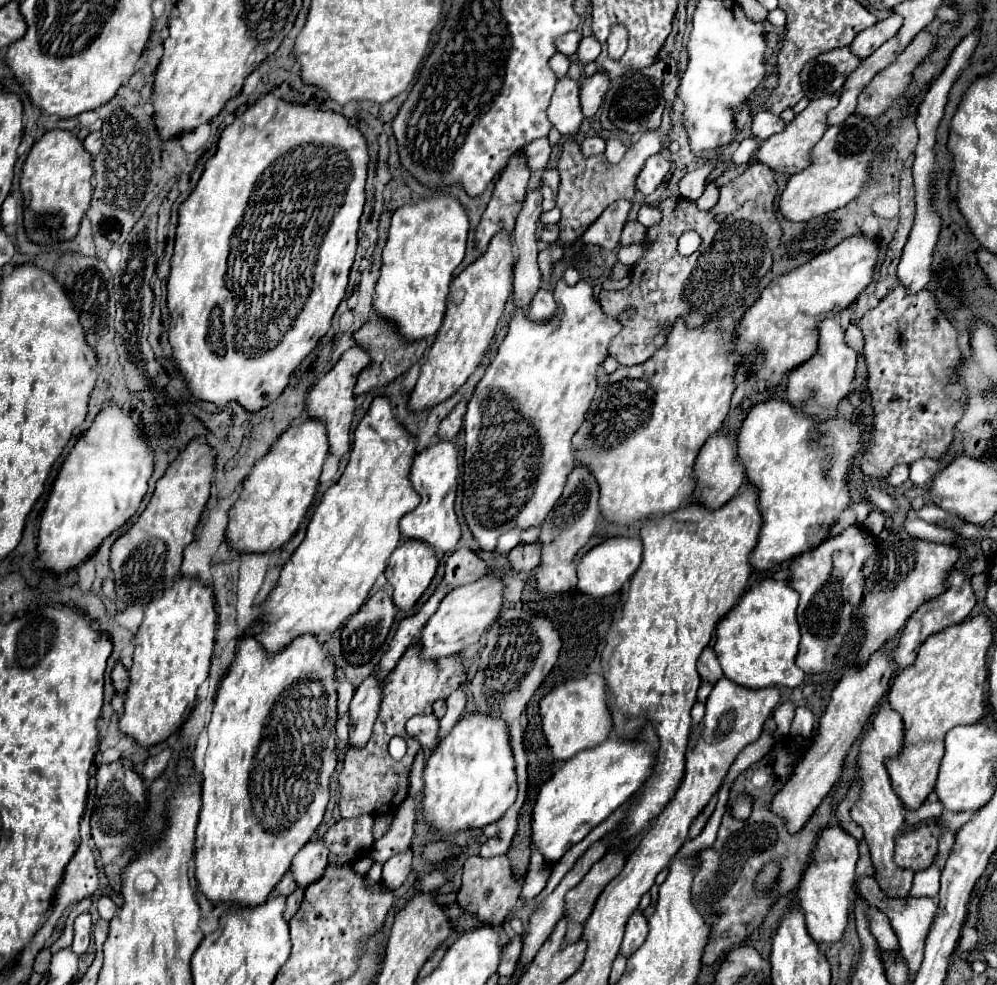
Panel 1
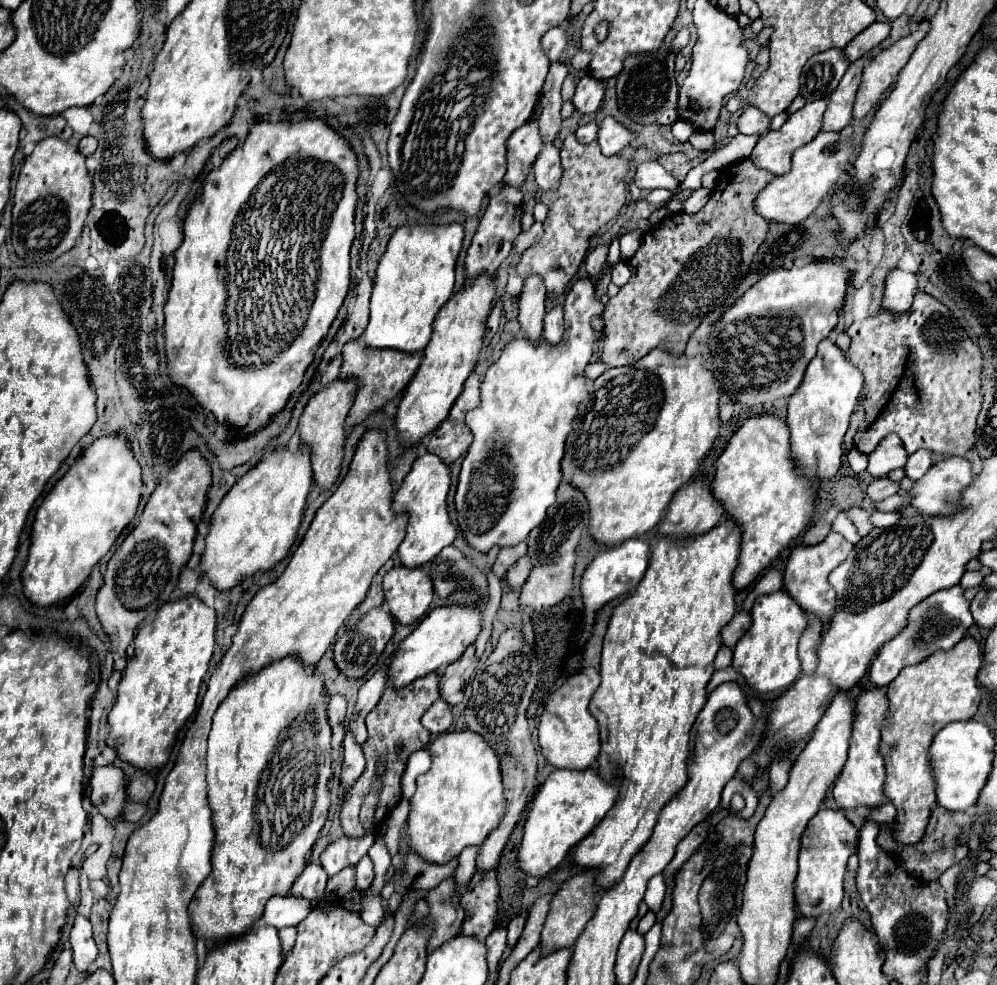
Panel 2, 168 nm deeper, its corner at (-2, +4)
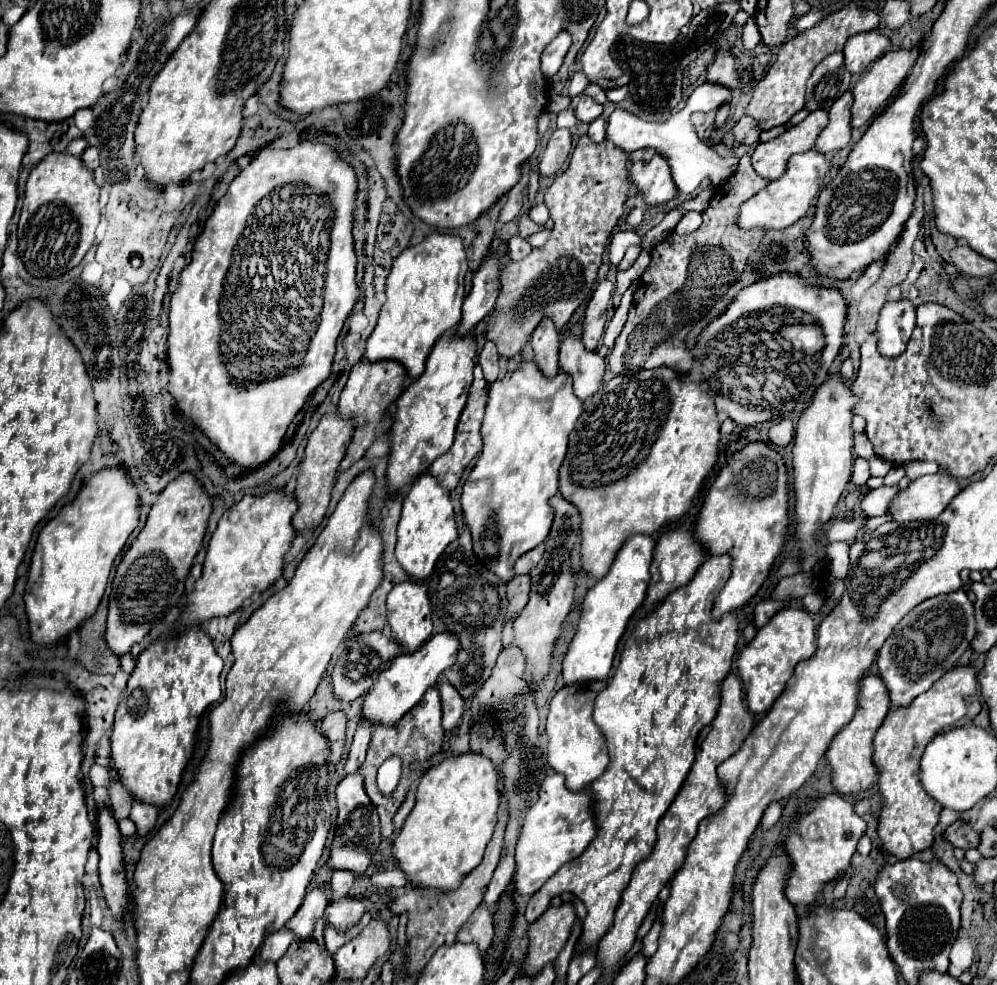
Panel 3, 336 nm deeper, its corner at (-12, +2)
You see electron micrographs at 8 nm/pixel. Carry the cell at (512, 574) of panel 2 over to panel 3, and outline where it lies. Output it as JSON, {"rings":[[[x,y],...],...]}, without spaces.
{"rings":[[[519,575],[515,579],[511,579],[507,585],[507,599],[509,599],[509,611],[511,615],[519,615],[519,611],[527,605],[529,599],[529,587],[531,587],[531,579],[529,575]]]}

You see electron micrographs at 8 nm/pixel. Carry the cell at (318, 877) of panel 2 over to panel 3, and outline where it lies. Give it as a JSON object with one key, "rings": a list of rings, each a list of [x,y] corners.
{"rings":[[[315,887],[311,893],[305,895],[303,905],[299,911],[293,915],[293,919],[287,921],[287,929],[297,937],[297,939],[307,939],[313,935],[315,923],[323,917],[323,911],[327,907],[327,895],[329,891],[325,887]]]}

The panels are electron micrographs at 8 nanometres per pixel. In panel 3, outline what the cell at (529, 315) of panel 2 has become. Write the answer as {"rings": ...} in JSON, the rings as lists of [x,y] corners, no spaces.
{"rings":[[[543,319],[543,323],[539,323],[531,337],[531,345],[535,351],[535,363],[547,379],[553,379],[559,373],[559,343],[561,337],[557,329],[551,325],[549,319]]]}

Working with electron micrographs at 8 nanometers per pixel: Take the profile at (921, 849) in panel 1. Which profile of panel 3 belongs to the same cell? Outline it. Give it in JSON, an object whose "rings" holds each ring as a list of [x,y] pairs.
{"rings":[[[963,821],[953,823],[945,831],[945,837],[951,841],[953,847],[961,847],[961,849],[975,849],[979,845],[979,839],[981,839],[981,835],[977,831],[973,831],[969,823],[963,823]]]}

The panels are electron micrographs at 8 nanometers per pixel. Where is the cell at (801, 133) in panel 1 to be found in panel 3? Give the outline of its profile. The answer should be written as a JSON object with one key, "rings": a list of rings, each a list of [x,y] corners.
{"rings":[[[813,111],[801,123],[793,125],[779,137],[767,143],[757,143],[751,155],[755,171],[769,181],[779,179],[785,173],[787,159],[795,153],[805,153],[807,149],[813,149],[825,125],[827,125],[827,113]]]}

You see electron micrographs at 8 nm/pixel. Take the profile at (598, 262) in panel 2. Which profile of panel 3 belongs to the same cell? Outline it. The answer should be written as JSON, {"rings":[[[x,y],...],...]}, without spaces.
{"rings":[[[609,279],[597,283],[593,299],[585,311],[583,333],[581,333],[581,343],[583,347],[587,347],[587,351],[595,351],[599,347],[605,329],[605,313],[611,301],[611,293],[613,293],[613,283]]]}

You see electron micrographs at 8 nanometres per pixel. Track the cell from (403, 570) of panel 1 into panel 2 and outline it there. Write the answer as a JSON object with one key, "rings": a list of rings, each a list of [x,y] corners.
{"rings":[[[395,565],[383,577],[385,601],[391,615],[401,623],[409,625],[417,621],[433,599],[433,583],[425,567]]]}

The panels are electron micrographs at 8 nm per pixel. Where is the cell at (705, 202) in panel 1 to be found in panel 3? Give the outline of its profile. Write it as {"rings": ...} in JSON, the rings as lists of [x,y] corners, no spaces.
{"rings":[[[691,211],[691,213],[687,213],[687,215],[677,223],[677,227],[673,229],[673,233],[677,233],[677,235],[687,235],[687,233],[699,229],[699,225],[701,225],[701,213]]]}

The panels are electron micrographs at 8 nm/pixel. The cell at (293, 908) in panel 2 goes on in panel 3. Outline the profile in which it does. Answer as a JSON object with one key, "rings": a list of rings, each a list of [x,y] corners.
{"rings":[[[287,929],[273,931],[263,943],[259,959],[267,959],[267,961],[277,963],[277,959],[281,959],[281,955],[287,951],[287,947],[291,945],[293,939],[295,939],[295,935],[291,935]]]}

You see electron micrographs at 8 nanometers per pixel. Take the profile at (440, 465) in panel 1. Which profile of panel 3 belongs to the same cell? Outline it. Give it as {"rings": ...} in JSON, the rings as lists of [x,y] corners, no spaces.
{"rings":[[[423,473],[411,485],[409,493],[403,499],[403,511],[397,527],[397,547],[395,547],[397,561],[409,577],[423,581],[431,575],[439,555],[455,537],[457,537],[457,525],[453,517],[453,505],[445,489],[439,483],[435,483],[435,477]]]}

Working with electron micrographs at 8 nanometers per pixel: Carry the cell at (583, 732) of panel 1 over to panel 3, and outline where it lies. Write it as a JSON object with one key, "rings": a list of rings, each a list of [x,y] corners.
{"rings":[[[585,681],[577,685],[563,687],[551,701],[551,711],[547,717],[547,763],[557,773],[565,775],[565,785],[569,791],[581,791],[585,785],[593,783],[607,767],[609,755],[605,747],[605,737],[593,721],[595,697],[607,687],[607,681]]]}

